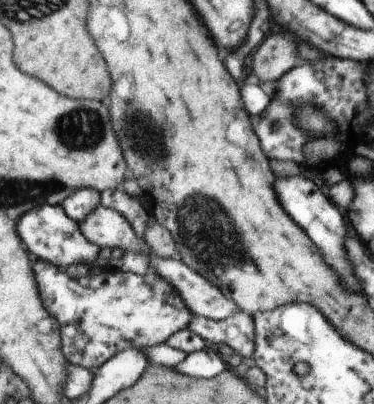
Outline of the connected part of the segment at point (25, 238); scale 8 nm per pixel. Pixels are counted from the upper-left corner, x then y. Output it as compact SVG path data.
M41 203L24 213L20 221L16 221L16 233L24 249L28 253L36 255L42 262L55 265L58 269L66 270L69 265L78 263L92 263L98 253L98 245L88 240L84 233L79 229L79 225L69 218L63 206Z

